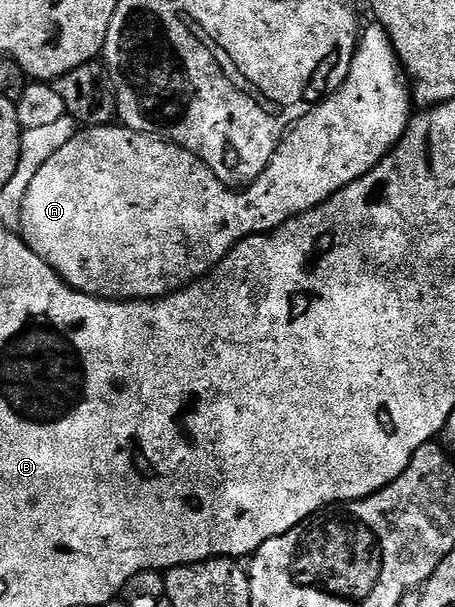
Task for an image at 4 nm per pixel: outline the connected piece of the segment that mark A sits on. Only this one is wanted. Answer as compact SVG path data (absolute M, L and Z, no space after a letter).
M372 21L369 27L367 24L363 28L362 34L359 36L346 81L342 81L342 85L337 91L333 91L312 112L296 122L296 126L280 142L280 148L274 153L270 165L266 165L262 174L247 187L240 190L227 187L222 181L218 181L218 177L214 177L212 170L197 155L182 149L177 143L169 143L168 140L155 135L143 135L141 131L131 131L129 127L123 125L85 126L83 129L77 130L76 136L70 141L66 141L66 145L62 145L62 149L58 149L58 153L54 153L54 157L50 157L50 161L46 161L46 165L42 165L42 169L38 169L38 173L34 173L34 181L30 181L30 189L26 189L26 202L22 204L19 234L26 241L26 245L30 245L30 249L34 249L34 253L38 253L38 257L42 257L42 261L46 261L46 265L50 265L76 291L87 295L97 295L100 299L160 299L163 295L178 291L190 283L203 279L209 271L215 269L230 253L232 246L241 239L251 235L261 235L264 231L273 231L275 227L280 227L286 221L293 219L295 215L301 215L314 209L346 185L358 181L358 177L370 173L370 169L374 169L374 165L378 165L378 161L382 161L382 157L389 155L398 140L404 135L404 131L408 128L408 121L413 114L414 100L408 75L404 72L403 65L400 64L400 58L386 29L379 21Z

